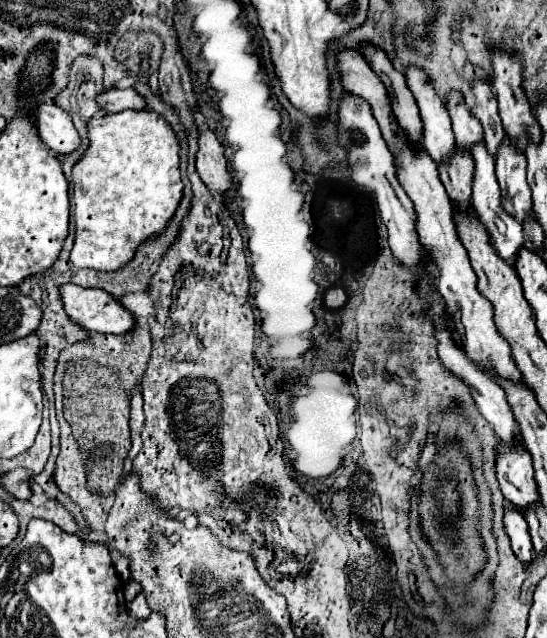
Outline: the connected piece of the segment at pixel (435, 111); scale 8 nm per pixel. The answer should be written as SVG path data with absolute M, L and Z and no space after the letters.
M408 65L406 71L406 83L412 91L422 119L422 147L430 153L430 157L440 163L448 159L448 153L454 151L456 141L450 125L450 117L446 113L446 107L442 99L438 97L436 89L432 87L432 81L426 77L426 73L414 65Z

